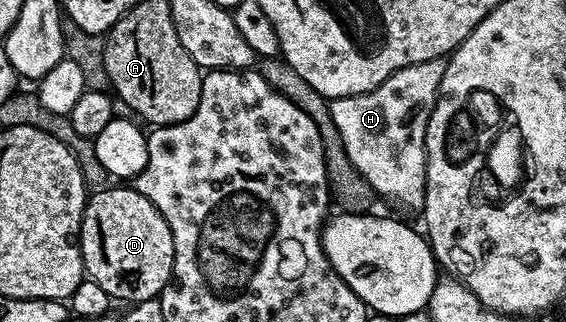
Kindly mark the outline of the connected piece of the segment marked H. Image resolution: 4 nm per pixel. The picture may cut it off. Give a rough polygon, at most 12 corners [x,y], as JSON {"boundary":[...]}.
{"boundary":[[445,57],[329,101],[374,194],[425,207]]}

